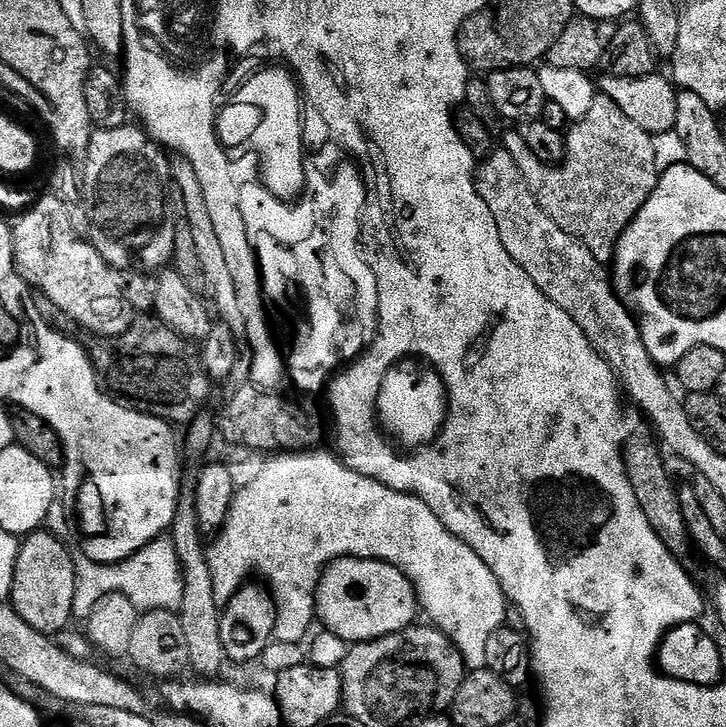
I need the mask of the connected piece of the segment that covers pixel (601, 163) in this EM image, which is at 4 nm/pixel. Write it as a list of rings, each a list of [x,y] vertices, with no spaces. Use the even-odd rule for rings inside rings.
[[[597,95],[594,106],[590,106],[590,114],[582,121],[582,126],[577,132],[569,131],[566,139],[568,149],[564,155],[564,160],[558,164],[543,164],[538,158],[538,154],[530,151],[530,146],[526,146],[526,141],[522,139],[522,134],[518,130],[512,130],[504,136],[503,151],[509,152],[538,206],[566,230],[574,239],[580,240],[598,262],[607,265],[615,257],[616,247],[622,238],[622,234],[630,226],[632,219],[646,206],[650,194],[654,194],[658,171],[655,166],[655,152],[653,137],[642,126],[637,126],[631,118],[626,118],[622,110],[610,98],[604,95]]]

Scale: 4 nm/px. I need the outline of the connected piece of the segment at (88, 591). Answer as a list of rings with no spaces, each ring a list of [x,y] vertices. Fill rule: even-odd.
[[[171,539],[151,540],[146,547],[138,550],[130,559],[123,560],[120,564],[95,564],[93,560],[77,559],[76,597],[72,607],[73,617],[86,618],[90,614],[94,602],[98,602],[98,598],[106,595],[107,592],[121,592],[123,596],[130,598],[130,602],[134,602],[134,606],[141,613],[149,612],[155,608],[179,609],[182,602],[182,594],[184,593],[184,576],[180,572],[178,554],[174,550]]]

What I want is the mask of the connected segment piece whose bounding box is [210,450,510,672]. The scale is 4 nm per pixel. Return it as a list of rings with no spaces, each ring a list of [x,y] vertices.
[[[305,450],[302,452],[282,452],[272,454],[267,457],[268,460],[256,472],[256,477],[249,482],[248,485],[241,487],[233,498],[233,504],[230,506],[228,517],[224,522],[224,527],[215,533],[214,539],[210,544],[210,563],[216,569],[215,597],[219,597],[220,601],[228,603],[232,596],[239,588],[243,588],[246,581],[257,572],[258,575],[264,576],[263,583],[267,585],[272,594],[272,601],[276,603],[276,630],[274,633],[276,640],[282,642],[296,643],[307,641],[310,633],[313,631],[312,620],[317,619],[316,615],[316,591],[320,585],[320,579],[325,568],[332,561],[337,560],[339,556],[357,556],[363,560],[381,560],[387,564],[392,564],[398,570],[402,570],[402,574],[406,574],[406,578],[414,586],[416,598],[419,607],[429,616],[431,627],[438,629],[442,634],[446,634],[454,642],[456,649],[462,654],[464,666],[468,672],[477,672],[486,668],[486,641],[490,639],[490,634],[494,634],[494,630],[505,627],[504,615],[509,608],[509,601],[506,599],[506,589],[500,585],[500,580],[494,578],[494,570],[490,570],[490,566],[486,566],[486,562],[482,562],[482,558],[478,558],[478,554],[474,554],[474,550],[470,550],[470,546],[466,546],[466,542],[462,542],[462,538],[458,538],[454,534],[450,534],[450,530],[446,530],[446,526],[442,526],[442,522],[438,522],[438,514],[434,514],[434,510],[430,510],[430,506],[426,506],[426,502],[422,502],[422,498],[412,496],[409,492],[399,492],[390,486],[386,486],[382,482],[378,482],[369,476],[358,474],[354,469],[349,468],[339,455],[331,456],[328,452],[320,452],[321,450]]]

